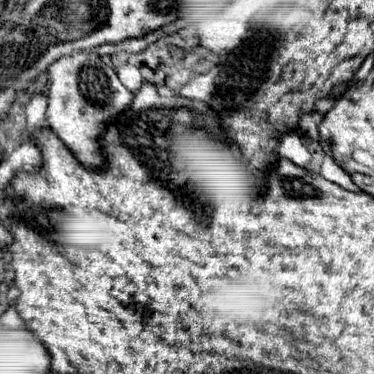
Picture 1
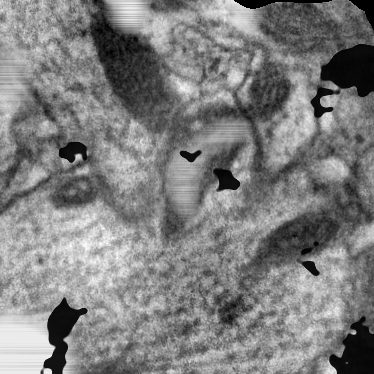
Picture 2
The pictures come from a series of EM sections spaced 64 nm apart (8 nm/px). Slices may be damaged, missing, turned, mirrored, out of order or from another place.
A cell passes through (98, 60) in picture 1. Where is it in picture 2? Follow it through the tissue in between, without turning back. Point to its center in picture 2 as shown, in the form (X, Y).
(277, 101)

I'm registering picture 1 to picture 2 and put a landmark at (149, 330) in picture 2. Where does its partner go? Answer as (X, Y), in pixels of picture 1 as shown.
(221, 326)

